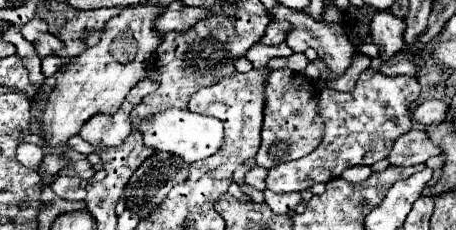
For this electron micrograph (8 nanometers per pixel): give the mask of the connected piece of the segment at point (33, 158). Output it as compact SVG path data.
M25 143L18 147L16 159L25 167L36 169L43 158L42 148L36 144Z

